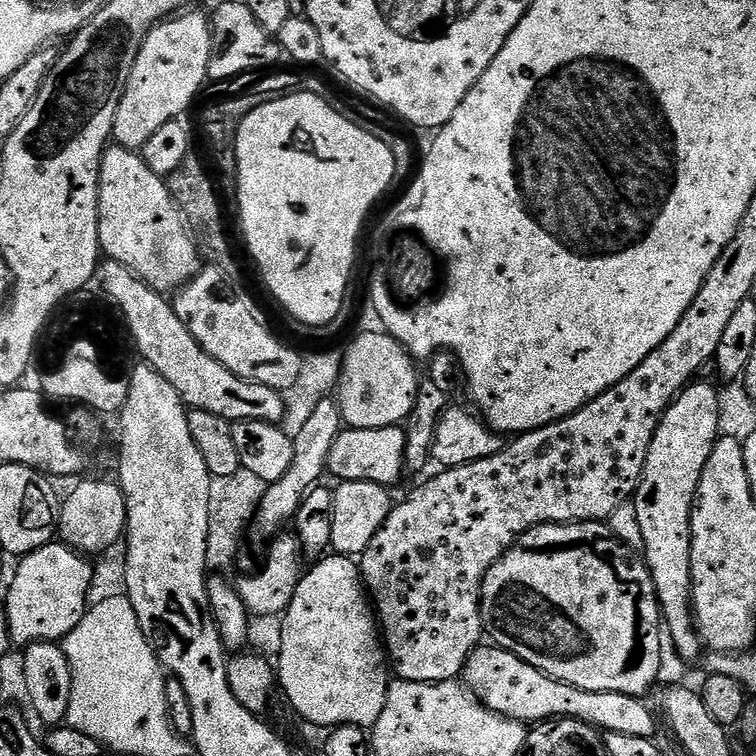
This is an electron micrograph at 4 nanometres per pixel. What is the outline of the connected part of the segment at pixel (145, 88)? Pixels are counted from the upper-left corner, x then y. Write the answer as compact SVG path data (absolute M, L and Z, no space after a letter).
M184 10L167 20L160 21L142 42L142 50L138 50L138 58L130 70L130 78L126 82L124 96L120 99L118 110L114 114L112 140L121 148L139 150L146 142L150 142L158 129L170 122L175 116L185 115L192 104L192 99L200 92L200 87L208 80L208 63L214 51L212 46L212 25L207 15L200 12Z

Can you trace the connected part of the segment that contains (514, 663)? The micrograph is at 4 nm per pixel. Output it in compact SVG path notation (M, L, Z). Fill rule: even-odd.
M475 648L466 662L462 680L492 712L528 726L537 722L552 722L557 718L575 718L583 724L600 729L604 734L622 734L643 740L652 740L655 737L656 720L641 697L613 692L591 692L563 684L553 676L539 672L505 648Z

